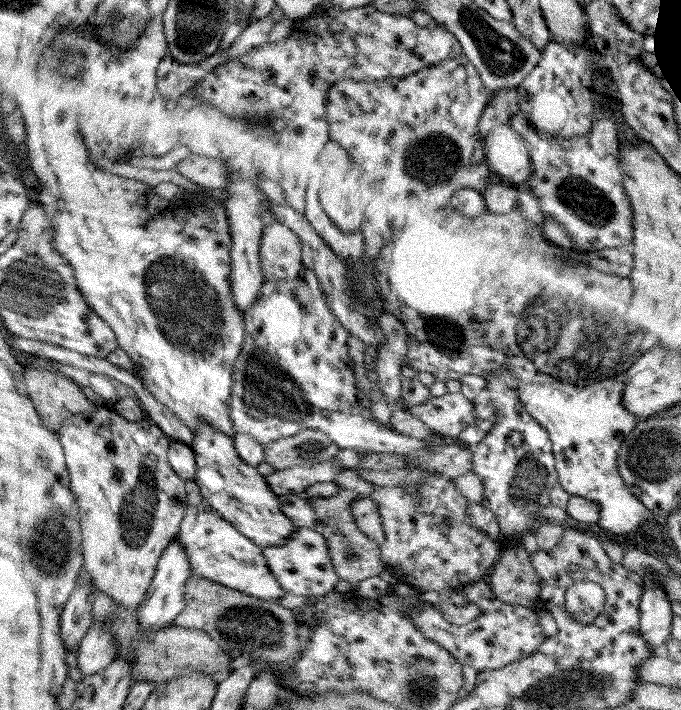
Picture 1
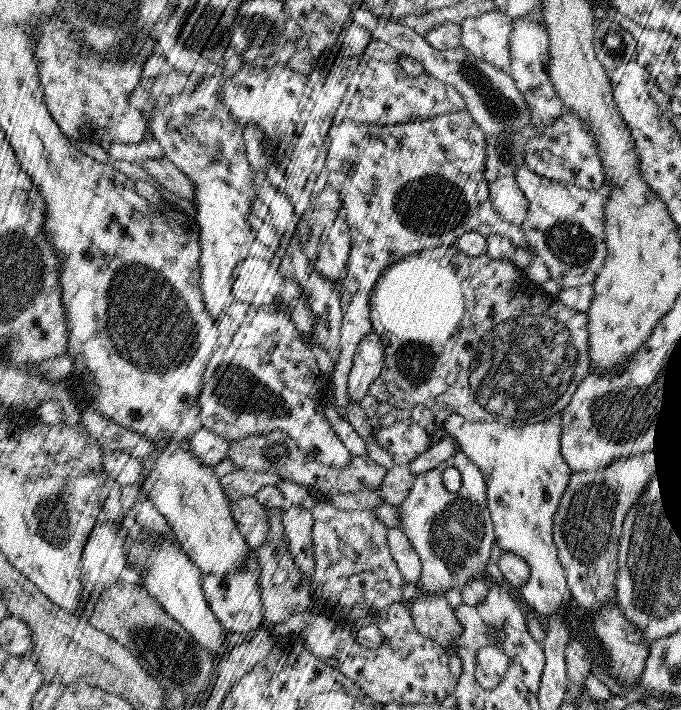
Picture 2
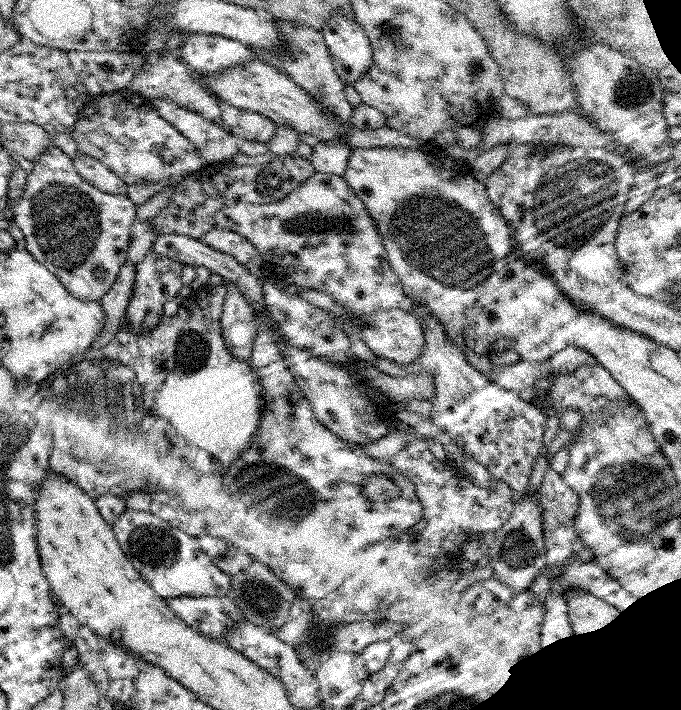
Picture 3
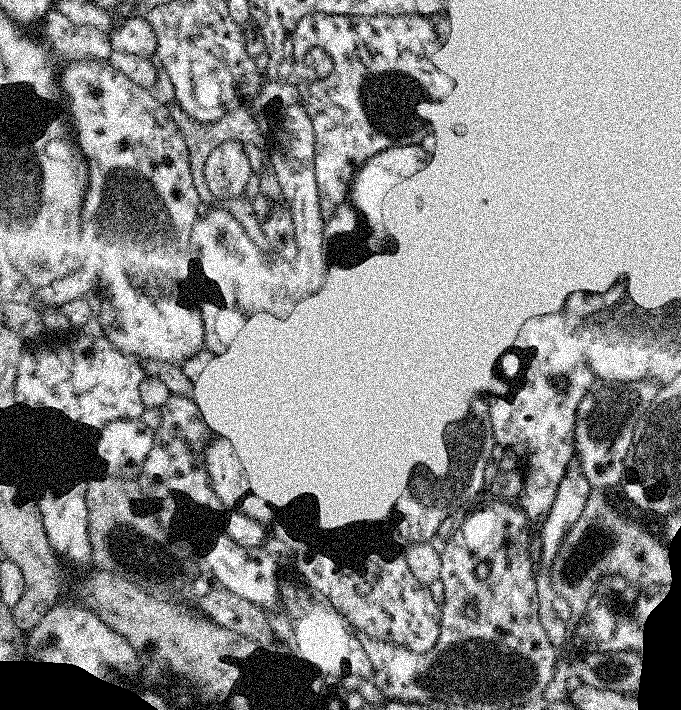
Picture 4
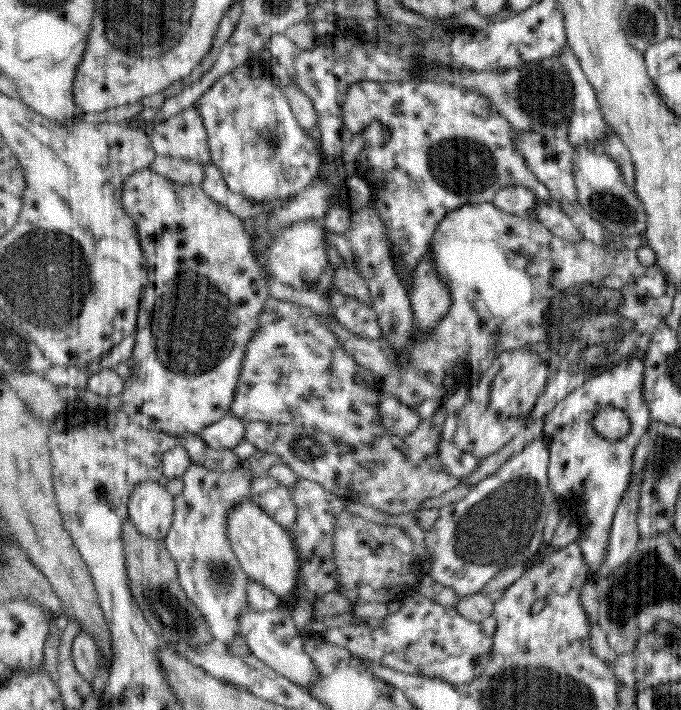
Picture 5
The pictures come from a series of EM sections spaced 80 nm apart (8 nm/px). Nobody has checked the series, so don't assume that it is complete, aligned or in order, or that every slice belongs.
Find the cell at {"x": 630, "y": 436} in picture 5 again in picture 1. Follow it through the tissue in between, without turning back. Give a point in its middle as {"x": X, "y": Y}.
{"x": 586, "y": 426}

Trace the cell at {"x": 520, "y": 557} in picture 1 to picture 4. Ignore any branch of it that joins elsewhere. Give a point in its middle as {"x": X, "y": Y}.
{"x": 425, "y": 562}

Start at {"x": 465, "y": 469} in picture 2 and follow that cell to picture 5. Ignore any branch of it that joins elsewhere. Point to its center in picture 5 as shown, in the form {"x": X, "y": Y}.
{"x": 496, "y": 525}

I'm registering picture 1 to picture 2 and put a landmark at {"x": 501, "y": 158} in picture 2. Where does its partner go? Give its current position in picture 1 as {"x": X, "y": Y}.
{"x": 503, "y": 106}

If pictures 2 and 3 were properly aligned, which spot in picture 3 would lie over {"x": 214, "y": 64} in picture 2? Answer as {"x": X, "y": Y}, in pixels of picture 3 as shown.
{"x": 533, "y": 496}

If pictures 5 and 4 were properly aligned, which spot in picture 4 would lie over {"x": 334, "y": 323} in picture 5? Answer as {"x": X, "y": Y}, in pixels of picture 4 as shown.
{"x": 257, "y": 239}

